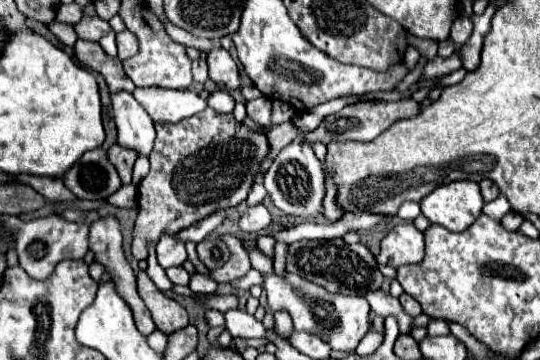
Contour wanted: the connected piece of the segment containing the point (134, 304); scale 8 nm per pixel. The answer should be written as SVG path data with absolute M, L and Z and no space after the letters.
M107 215L107 217L101 217L99 221L93 221L91 227L89 227L89 249L95 253L95 259L105 265L105 269L111 273L111 279L117 281L117 293L127 301L127 305L131 307L133 311L133 317L135 317L135 323L141 331L141 335L149 337L157 327L153 325L151 317L149 317L149 309L145 305L145 301L141 301L141 295L137 293L137 277L135 273L131 271L129 263L125 261L123 257L123 249L121 249L121 225L117 221L117 217L113 215Z

